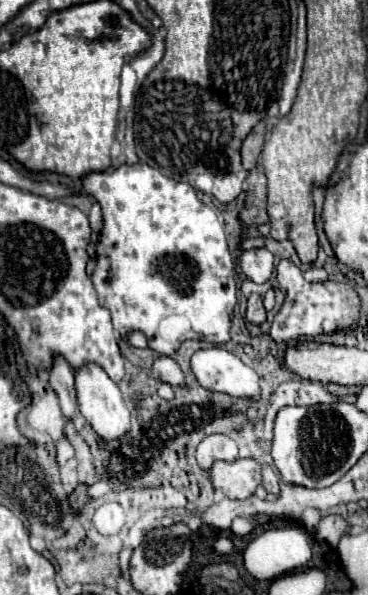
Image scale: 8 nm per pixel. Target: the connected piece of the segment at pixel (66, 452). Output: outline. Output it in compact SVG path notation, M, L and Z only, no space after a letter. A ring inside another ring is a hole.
M61 434L59 444L57 444L57 462L59 464L65 464L71 456L73 456L73 446L71 446L69 438L65 434Z

